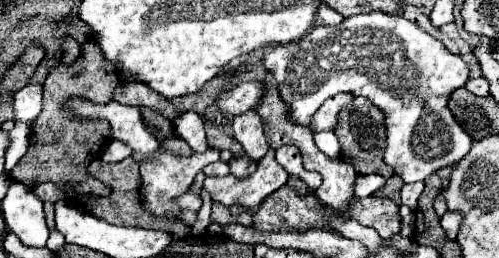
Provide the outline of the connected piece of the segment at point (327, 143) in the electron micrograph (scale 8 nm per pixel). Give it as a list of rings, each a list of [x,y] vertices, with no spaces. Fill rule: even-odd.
[[[334,132],[313,133],[315,145],[328,157],[335,159],[340,155],[340,144]]]

